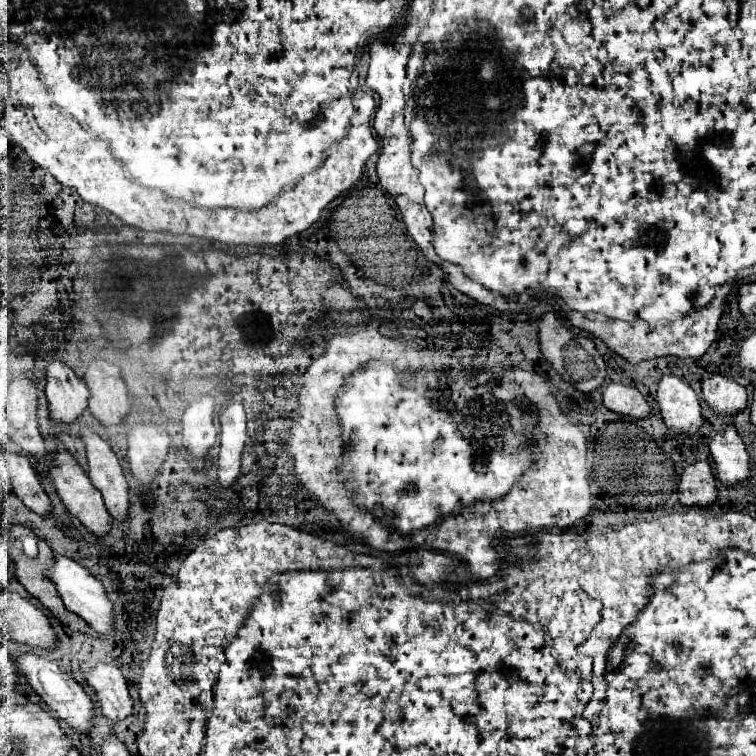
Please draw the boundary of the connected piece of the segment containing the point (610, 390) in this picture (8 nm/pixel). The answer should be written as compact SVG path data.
M608 383L604 387L604 405L610 411L628 415L634 419L648 417L648 411L650 411L648 401L636 387L626 387L620 383Z

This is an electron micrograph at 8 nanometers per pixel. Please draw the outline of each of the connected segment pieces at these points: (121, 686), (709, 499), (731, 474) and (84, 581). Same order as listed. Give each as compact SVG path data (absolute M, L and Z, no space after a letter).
M96 663L92 671L84 673L88 687L98 697L100 713L110 721L126 719L132 713L132 699L128 695L128 685L120 669L112 663Z
M696 461L688 465L678 483L678 497L682 505L712 505L716 501L716 479L712 467L706 461Z
M732 423L714 431L712 437L708 437L708 447L714 457L714 473L722 483L734 485L736 481L748 479L748 453Z
M54 553L54 565L46 571L46 577L54 583L64 607L72 613L76 613L78 617L82 617L94 631L98 633L112 633L112 601L106 597L104 587L100 585L100 581L96 577L90 577L90 573L78 565L74 559L64 557Z

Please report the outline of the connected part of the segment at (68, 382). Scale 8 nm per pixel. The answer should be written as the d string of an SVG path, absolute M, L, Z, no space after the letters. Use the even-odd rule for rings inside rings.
M52 361L46 369L46 397L56 421L72 423L88 407L88 387L64 361Z

